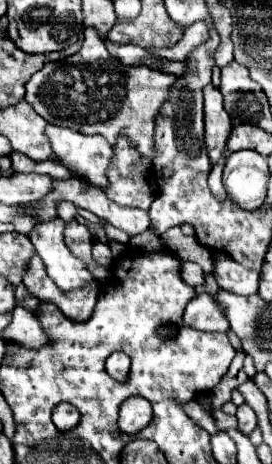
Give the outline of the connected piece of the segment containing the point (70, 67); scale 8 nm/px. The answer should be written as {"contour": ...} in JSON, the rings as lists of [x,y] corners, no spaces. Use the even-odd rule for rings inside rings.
{"contour":[[[86,29],[82,49],[76,55],[66,57],[58,63],[48,61],[42,67],[42,71],[32,75],[30,83],[26,83],[26,101],[50,125],[68,127],[72,131],[86,133],[86,135],[98,133],[104,139],[108,139],[108,143],[114,143],[120,135],[126,135],[142,155],[152,159],[154,157],[154,145],[152,145],[152,141],[154,141],[154,115],[160,109],[160,103],[166,101],[166,95],[170,93],[170,85],[178,77],[164,75],[164,73],[158,73],[158,71],[146,69],[146,67],[134,69],[134,67],[126,67],[126,65],[108,65],[108,63],[116,63],[116,61],[112,59],[108,49],[104,47],[104,41],[98,37],[98,33],[94,29]]]}

